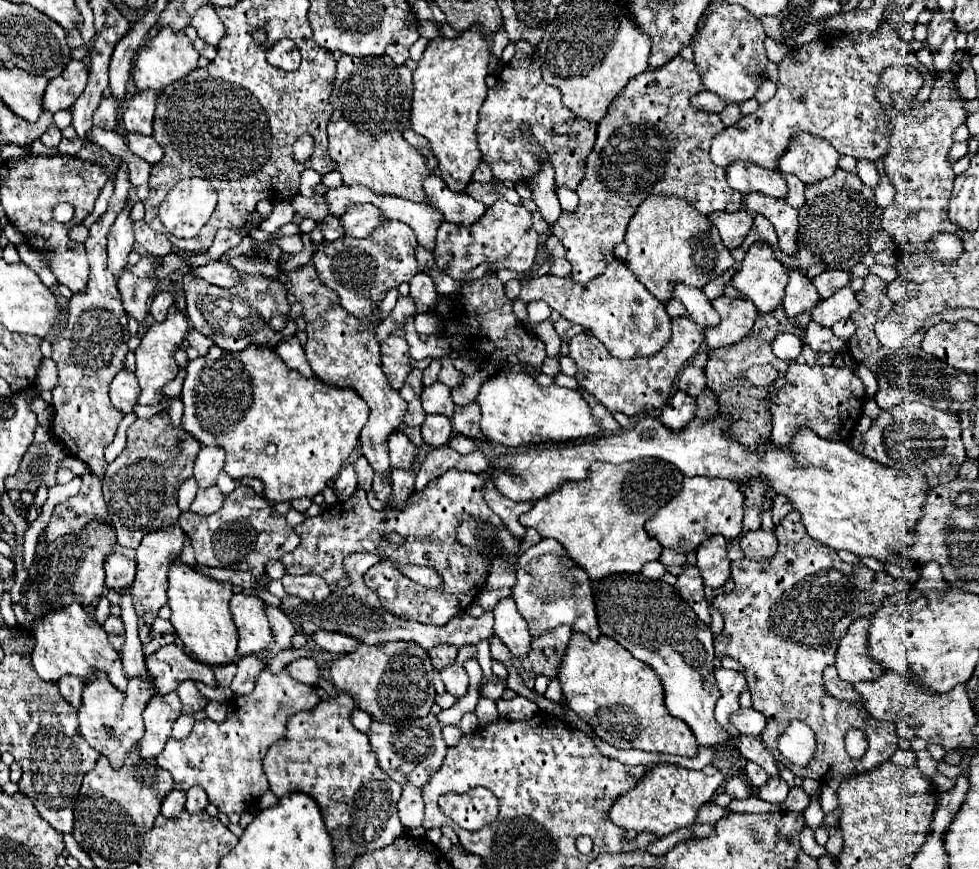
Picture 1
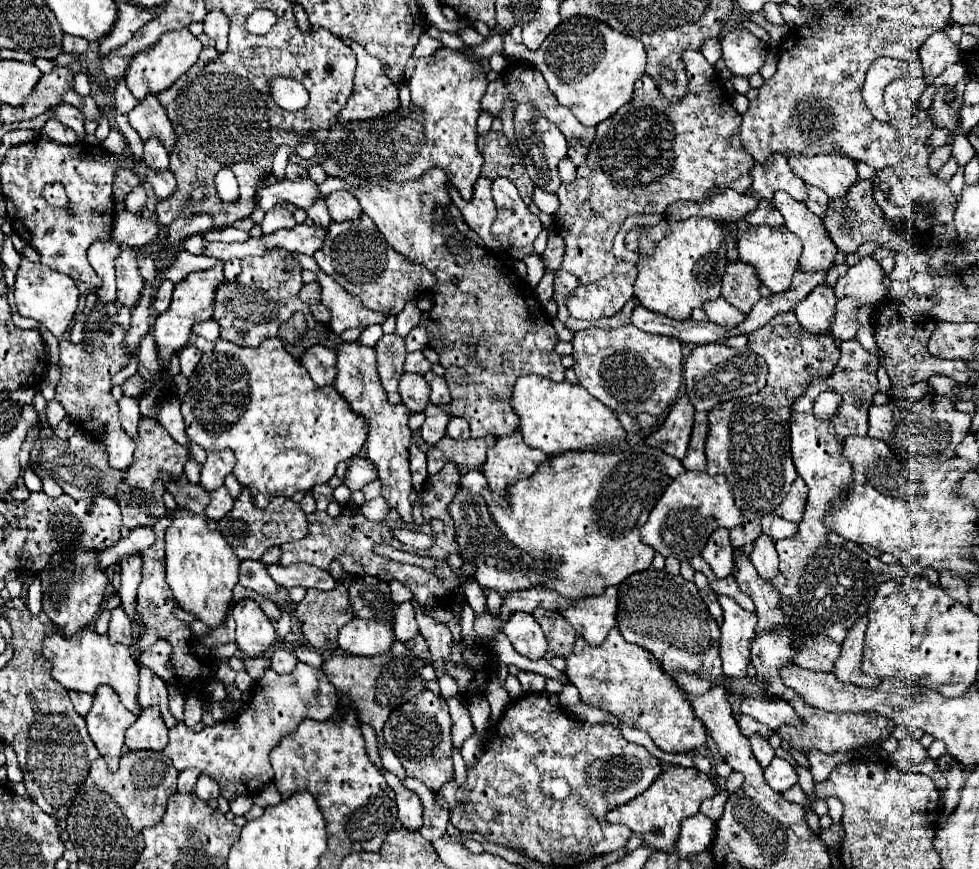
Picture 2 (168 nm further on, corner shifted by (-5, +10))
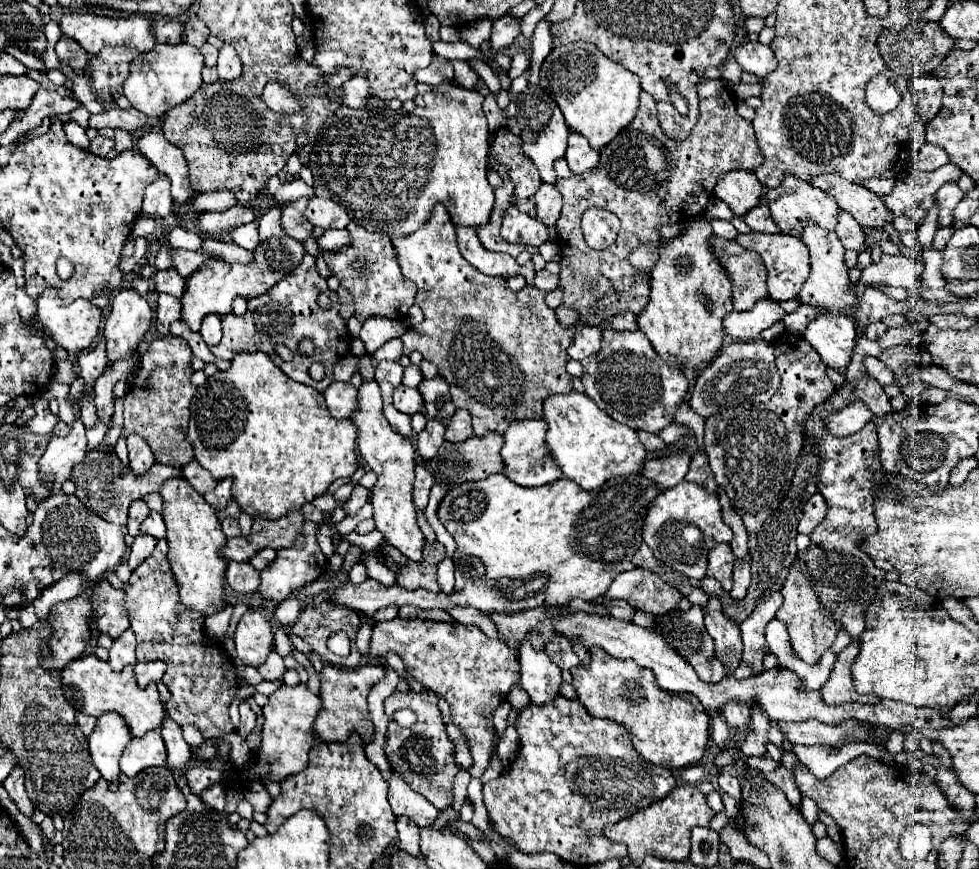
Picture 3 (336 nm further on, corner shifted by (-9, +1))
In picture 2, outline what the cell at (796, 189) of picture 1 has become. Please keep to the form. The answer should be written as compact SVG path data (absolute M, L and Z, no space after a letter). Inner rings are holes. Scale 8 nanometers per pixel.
M809 186L809 200L805 202L809 206L809 210L813 210L819 218L825 218L827 206L829 206L829 196L825 192L821 192L821 188Z

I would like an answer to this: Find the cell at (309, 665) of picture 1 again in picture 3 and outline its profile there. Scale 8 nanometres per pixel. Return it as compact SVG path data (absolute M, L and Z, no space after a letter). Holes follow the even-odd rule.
M273 651L273 653L269 653L269 657L267 657L265 665L261 665L261 669L259 669L261 677L263 677L263 679L267 679L267 681L277 681L277 679L281 679L283 671L285 671L283 659L281 659L281 657L279 657L279 653L275 653L275 651Z

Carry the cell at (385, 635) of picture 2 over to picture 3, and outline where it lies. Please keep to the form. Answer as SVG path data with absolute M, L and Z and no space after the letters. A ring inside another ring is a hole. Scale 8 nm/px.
M391 619L377 621L369 641L367 661L379 661L387 653L397 653L409 675L415 677L423 687L445 697L451 705L453 721L465 729L463 735L469 739L473 765L469 767L471 777L481 777L489 765L489 749L493 747L493 711L505 701L511 687L519 681L519 665L515 655L503 641L487 639L477 625L461 623L439 623L425 619Z

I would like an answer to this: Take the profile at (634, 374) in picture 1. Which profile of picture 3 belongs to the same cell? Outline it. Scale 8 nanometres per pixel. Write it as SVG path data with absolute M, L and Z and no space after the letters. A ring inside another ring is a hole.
M605 329L601 349L583 359L581 365L585 393L615 421L649 433L659 433L663 427L673 423L675 411L689 391L689 381L683 369L661 359L641 331L629 333Z

